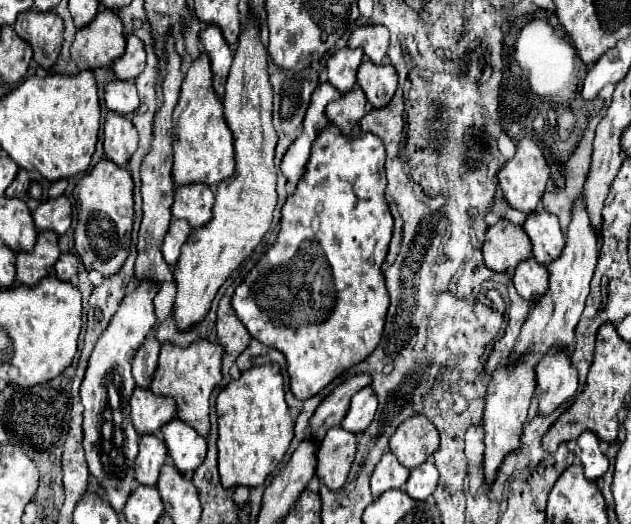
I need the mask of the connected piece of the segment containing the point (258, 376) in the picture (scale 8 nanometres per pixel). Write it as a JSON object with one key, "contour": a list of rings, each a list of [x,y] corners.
{"contour":[[[263,364],[245,370],[239,380],[229,382],[217,396],[219,424],[219,476],[223,488],[261,486],[269,472],[283,460],[291,438],[293,418],[289,414],[279,364]]]}

